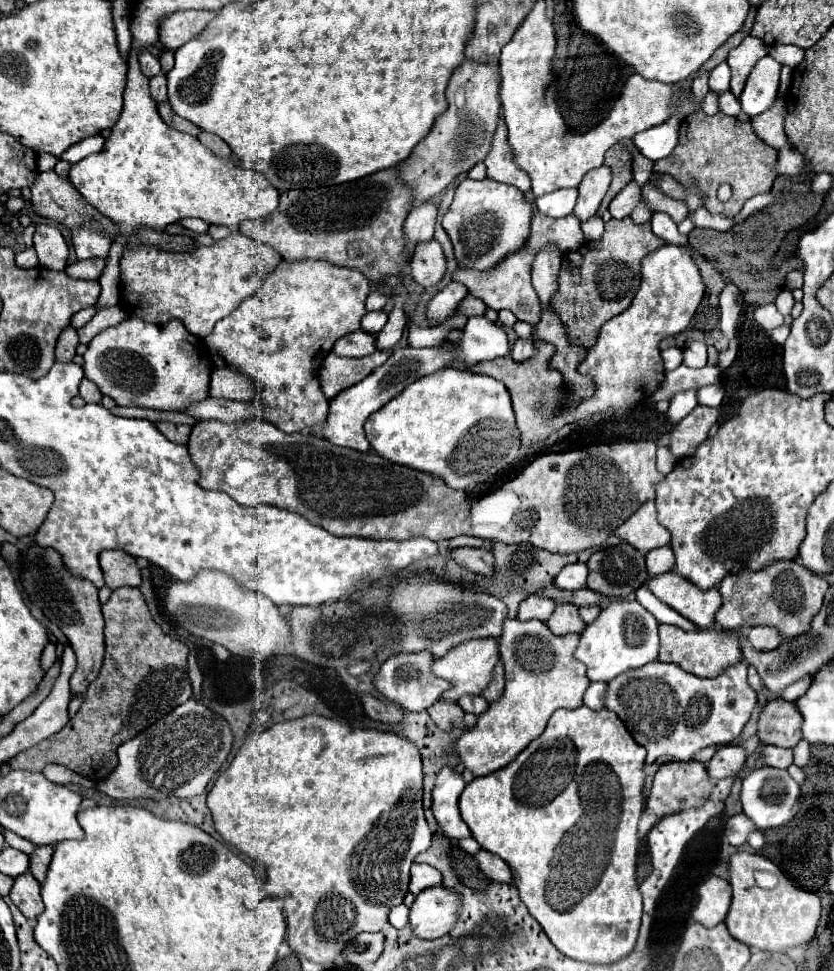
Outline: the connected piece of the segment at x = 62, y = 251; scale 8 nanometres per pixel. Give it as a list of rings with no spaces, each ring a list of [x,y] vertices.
[[[37,225],[33,235],[33,245],[39,255],[41,267],[56,271],[63,271],[67,267],[69,247],[57,227]]]

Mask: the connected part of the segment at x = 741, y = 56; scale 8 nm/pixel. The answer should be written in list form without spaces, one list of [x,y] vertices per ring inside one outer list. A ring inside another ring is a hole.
[[[745,39],[737,49],[729,51],[727,63],[731,67],[731,93],[741,95],[745,81],[755,63],[769,53],[769,47],[761,39]]]

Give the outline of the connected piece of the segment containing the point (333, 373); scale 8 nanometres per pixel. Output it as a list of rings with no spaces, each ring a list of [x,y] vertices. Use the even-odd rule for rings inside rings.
[[[375,351],[375,355],[369,355],[363,359],[347,359],[347,357],[329,353],[323,361],[323,367],[319,369],[319,383],[321,383],[323,395],[327,399],[333,399],[343,389],[363,381],[377,367],[381,367],[389,359],[389,355],[391,351]]]

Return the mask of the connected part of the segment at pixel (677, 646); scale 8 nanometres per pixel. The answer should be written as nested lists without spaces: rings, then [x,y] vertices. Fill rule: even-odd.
[[[659,625],[659,661],[663,663],[675,663],[681,669],[697,675],[697,677],[717,677],[725,667],[731,667],[743,659],[739,637],[733,631],[683,631],[675,625]]]

